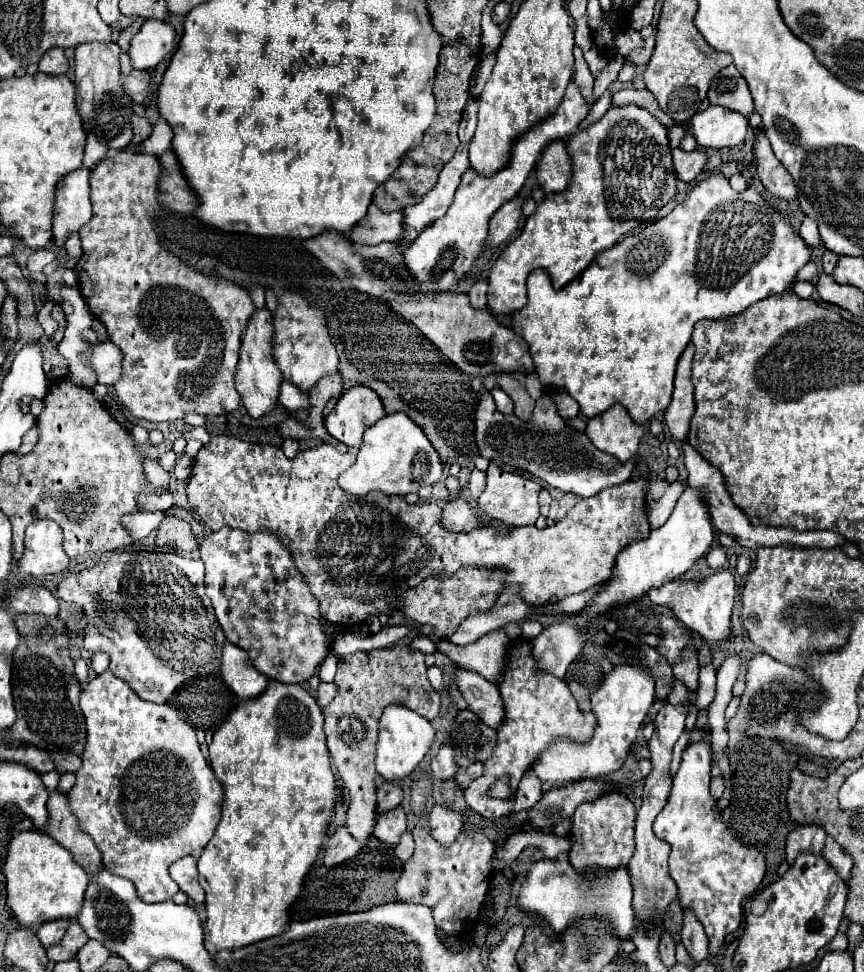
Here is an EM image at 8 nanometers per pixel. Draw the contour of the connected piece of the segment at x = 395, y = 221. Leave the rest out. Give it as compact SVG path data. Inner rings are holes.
M371 203L367 217L353 231L349 231L347 237L363 245L379 245L383 241L401 241L403 231L403 211L383 213Z

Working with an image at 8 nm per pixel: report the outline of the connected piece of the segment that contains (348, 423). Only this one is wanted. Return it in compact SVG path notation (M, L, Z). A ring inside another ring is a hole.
M357 385L343 391L335 409L325 419L325 427L349 449L359 449L365 429L375 425L383 415L385 409L379 395L363 385Z

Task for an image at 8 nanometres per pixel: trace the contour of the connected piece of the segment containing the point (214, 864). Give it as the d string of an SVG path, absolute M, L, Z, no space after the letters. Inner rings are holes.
M269 681L261 695L239 701L213 733L209 763L223 785L225 797L215 835L199 857L199 885L207 893L205 947L209 953L217 953L221 949L257 943L289 927L289 907L299 895L303 877L311 869L323 843L325 825L335 809L337 785L329 765L321 707L301 685Z

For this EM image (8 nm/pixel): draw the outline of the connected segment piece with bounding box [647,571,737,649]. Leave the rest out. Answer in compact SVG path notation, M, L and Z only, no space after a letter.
M717 571L707 575L705 579L679 577L675 581L669 581L667 585L661 585L659 589L649 589L647 595L653 603L669 607L687 629L707 639L711 647L729 649L729 631L731 631L729 617L735 603L735 593L737 593L737 587L731 571Z

